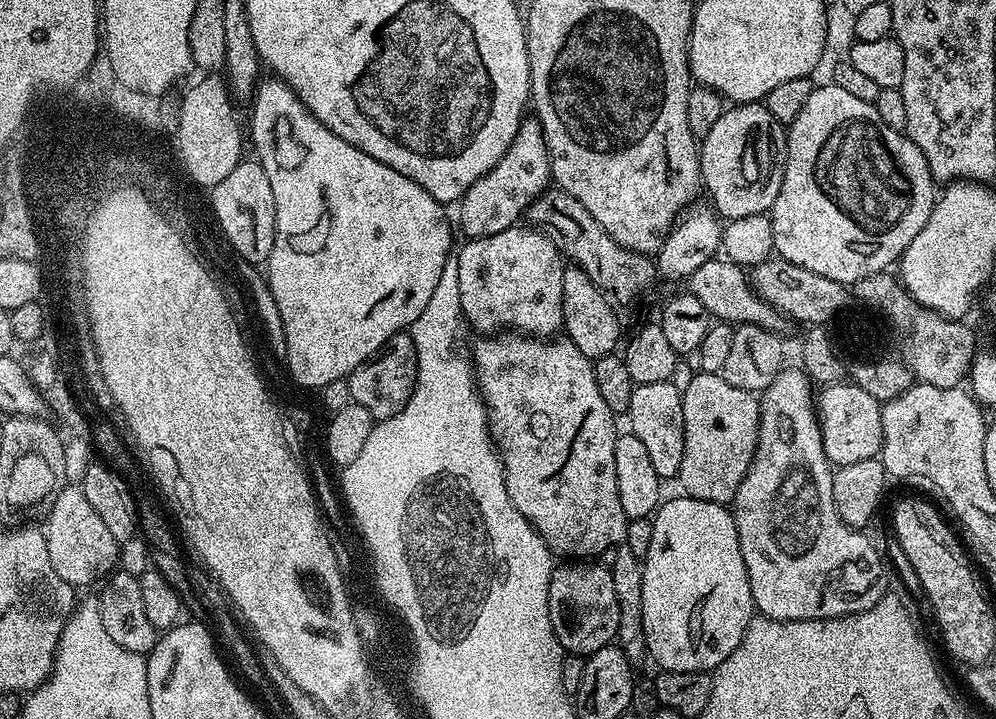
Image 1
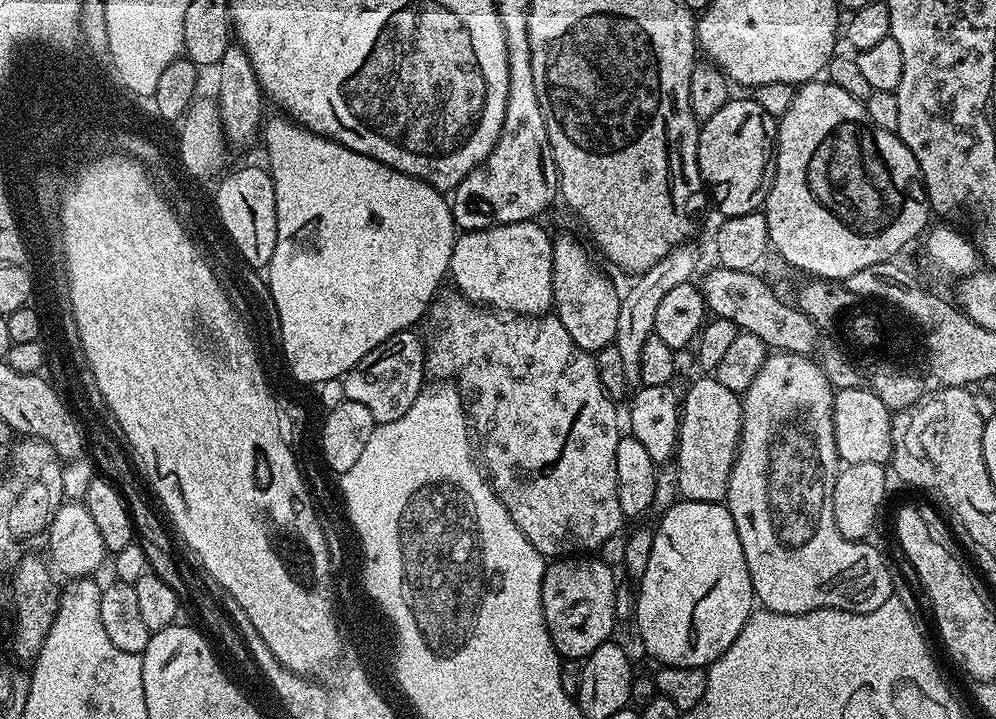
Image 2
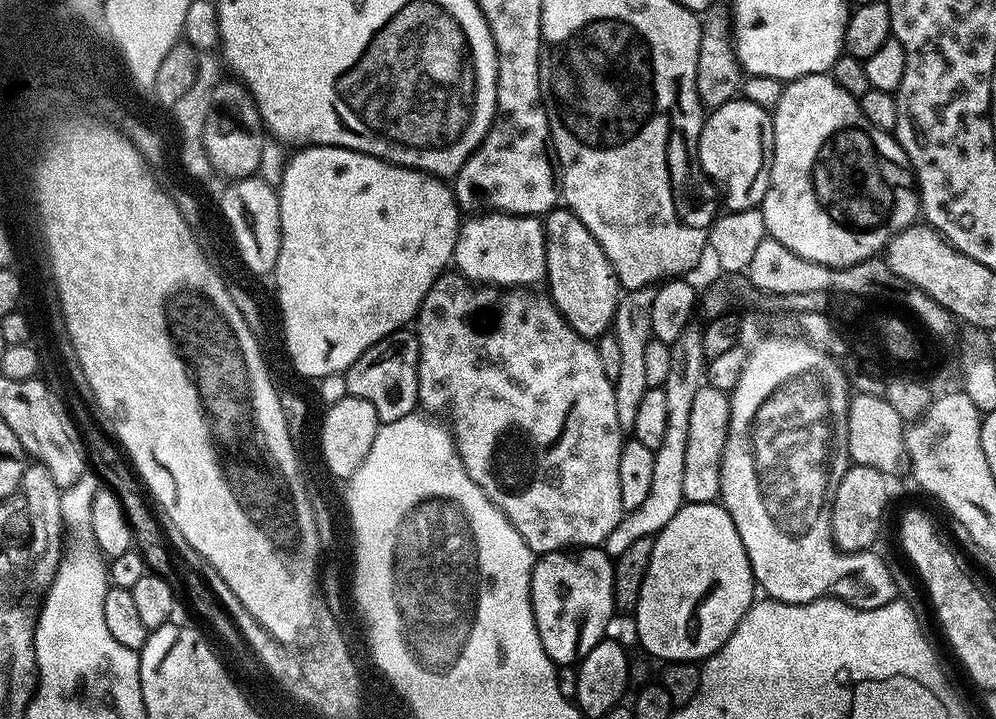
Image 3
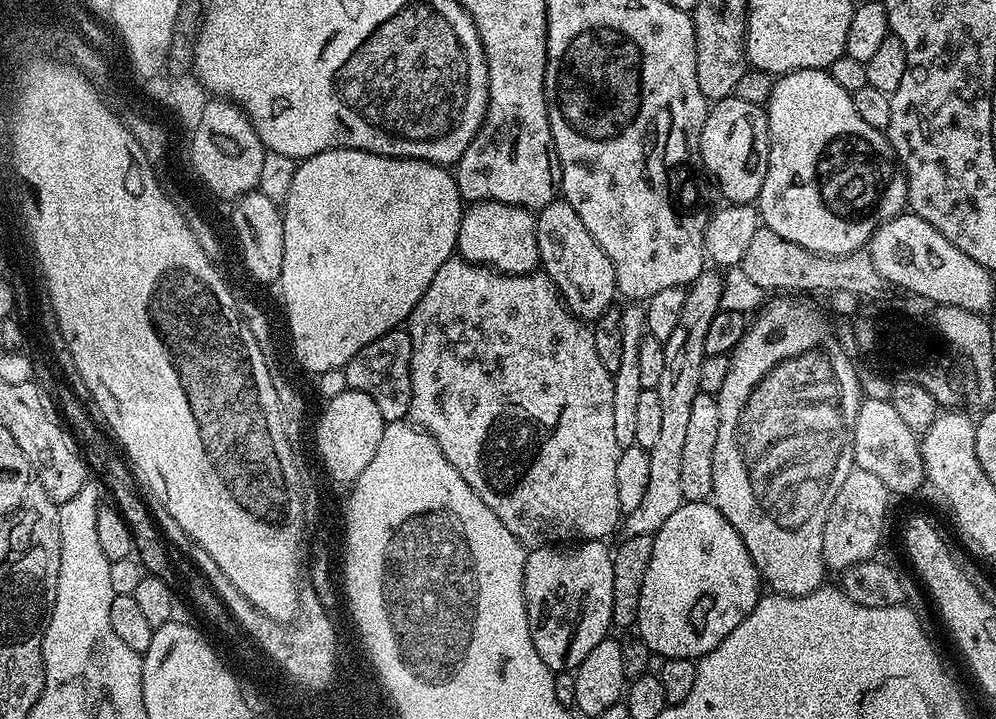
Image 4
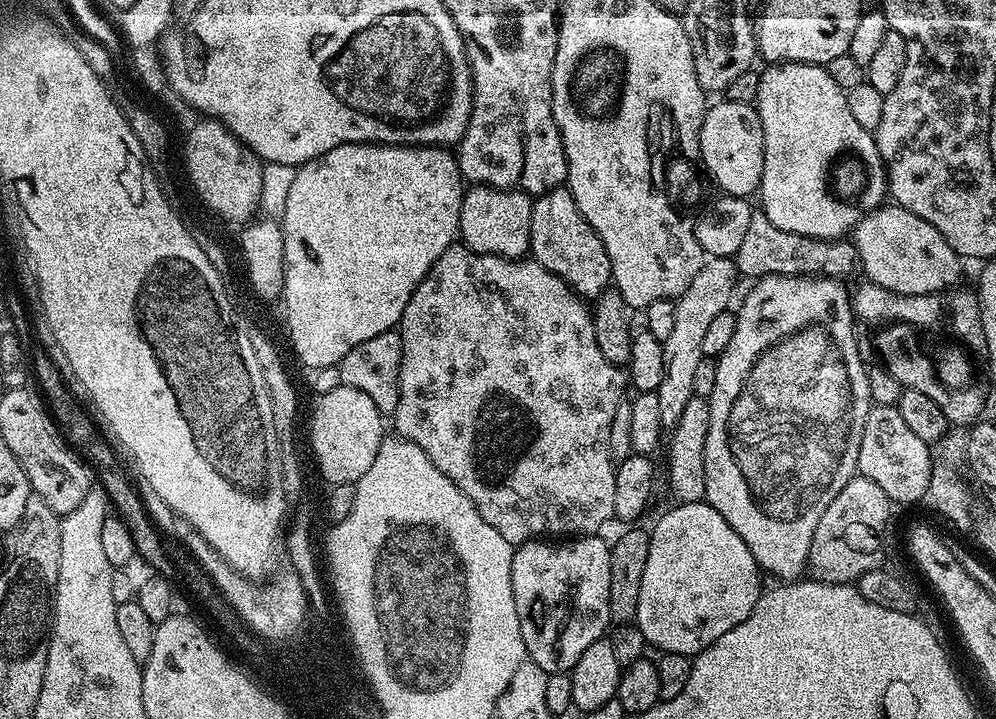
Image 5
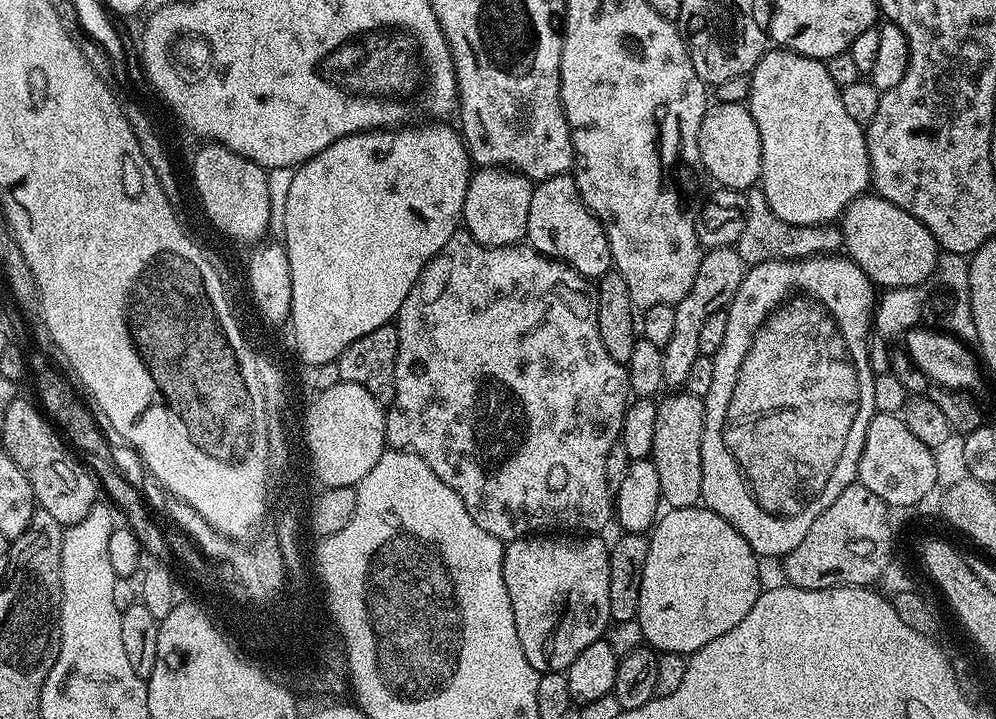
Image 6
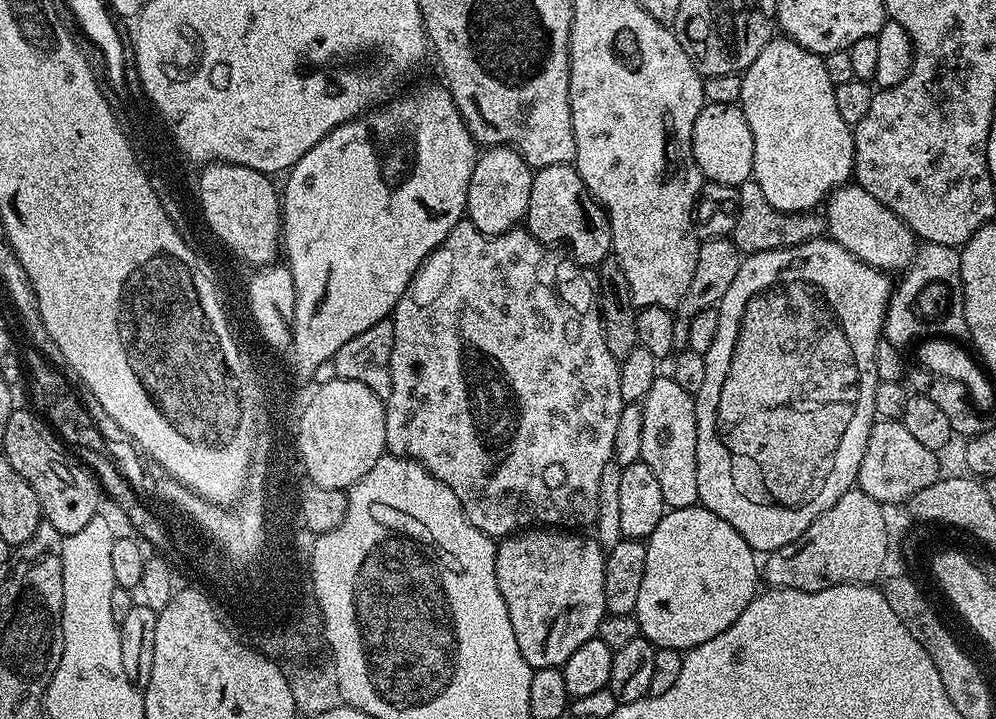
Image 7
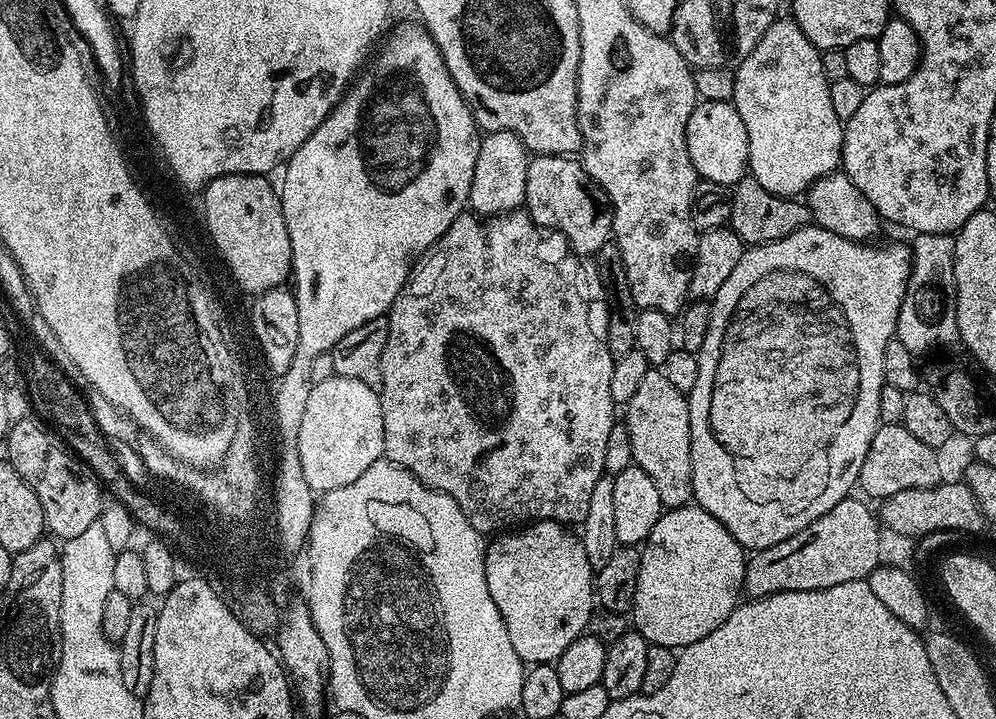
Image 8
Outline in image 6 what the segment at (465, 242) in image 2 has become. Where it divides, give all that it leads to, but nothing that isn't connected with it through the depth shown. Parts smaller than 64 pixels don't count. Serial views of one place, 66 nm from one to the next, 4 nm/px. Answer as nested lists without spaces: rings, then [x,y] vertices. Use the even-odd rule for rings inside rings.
[[[503,166],[476,168],[469,175],[466,186],[463,227],[478,243],[487,248],[505,248],[521,243],[528,235],[526,217],[530,214],[533,187],[533,181]]]

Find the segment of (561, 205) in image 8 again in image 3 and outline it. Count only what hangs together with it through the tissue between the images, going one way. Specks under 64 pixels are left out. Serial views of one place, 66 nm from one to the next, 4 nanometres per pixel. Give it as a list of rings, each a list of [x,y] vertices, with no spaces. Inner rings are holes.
[[[557,206],[543,217],[546,242],[547,295],[579,336],[597,341],[612,327],[612,320],[620,305],[622,289],[610,258],[598,246],[594,234],[567,206]]]

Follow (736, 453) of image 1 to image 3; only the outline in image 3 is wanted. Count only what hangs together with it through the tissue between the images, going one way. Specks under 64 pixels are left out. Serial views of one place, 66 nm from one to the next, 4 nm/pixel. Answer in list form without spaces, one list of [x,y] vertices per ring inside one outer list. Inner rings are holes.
[[[705,386],[694,394],[694,406],[690,409],[690,438],[686,438],[686,470],[683,471],[682,494],[690,504],[711,504],[720,494],[720,467],[722,450],[726,446],[726,434],[730,422],[729,393],[711,386]]]

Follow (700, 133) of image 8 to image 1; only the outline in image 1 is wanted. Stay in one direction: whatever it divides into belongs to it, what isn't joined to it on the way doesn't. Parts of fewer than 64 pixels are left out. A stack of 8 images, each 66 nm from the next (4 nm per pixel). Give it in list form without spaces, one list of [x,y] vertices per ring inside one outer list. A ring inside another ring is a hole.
[[[763,103],[737,104],[725,107],[724,113],[710,126],[710,130],[698,144],[700,178],[703,191],[708,191],[711,207],[725,221],[750,218],[750,214],[765,214],[778,196],[780,183],[784,180],[784,169],[778,166],[782,144],[776,141],[778,125]]]

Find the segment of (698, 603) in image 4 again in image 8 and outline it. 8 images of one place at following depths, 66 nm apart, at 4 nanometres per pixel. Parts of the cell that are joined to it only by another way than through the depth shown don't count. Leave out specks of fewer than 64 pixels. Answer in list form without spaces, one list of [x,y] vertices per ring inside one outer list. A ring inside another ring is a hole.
[[[667,509],[640,548],[638,590],[630,613],[635,631],[641,632],[649,644],[673,650],[706,638],[741,603],[745,563],[746,550],[706,509]]]

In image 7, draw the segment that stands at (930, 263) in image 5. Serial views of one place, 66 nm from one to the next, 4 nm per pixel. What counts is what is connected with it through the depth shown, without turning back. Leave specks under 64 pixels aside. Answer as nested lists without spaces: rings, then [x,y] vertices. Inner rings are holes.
[[[849,182],[829,193],[822,213],[827,220],[827,235],[836,240],[854,258],[889,274],[903,273],[915,259],[918,251],[918,238],[908,226],[874,194],[868,193],[861,184]]]

